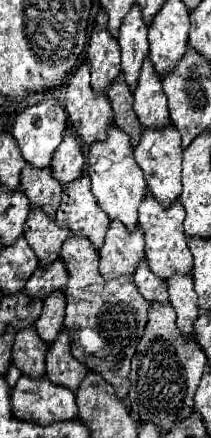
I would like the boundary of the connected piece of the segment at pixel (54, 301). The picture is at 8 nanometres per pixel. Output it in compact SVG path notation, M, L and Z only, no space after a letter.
M52 291L46 299L44 299L44 307L40 313L40 319L36 321L36 331L38 335L50 345L64 321L64 307L66 307L66 297L62 291Z

